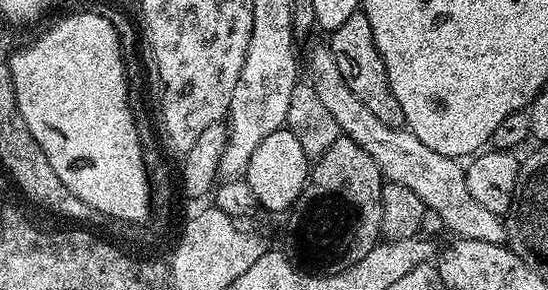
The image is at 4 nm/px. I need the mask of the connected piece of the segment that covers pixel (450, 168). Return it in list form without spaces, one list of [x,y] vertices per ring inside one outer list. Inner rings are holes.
[[[324,44],[324,46],[309,48],[308,70],[312,73],[310,85],[318,92],[318,100],[322,100],[325,108],[334,115],[334,120],[338,120],[341,135],[356,141],[373,158],[387,181],[410,188],[410,192],[414,192],[423,200],[425,207],[438,212],[443,229],[447,233],[452,233],[452,236],[466,240],[482,240],[490,244],[507,243],[508,227],[505,219],[499,214],[482,208],[482,204],[478,204],[478,200],[474,200],[474,196],[470,196],[470,188],[466,188],[465,167],[457,159],[442,156],[442,152],[434,152],[434,148],[426,148],[426,144],[422,144],[422,140],[418,140],[418,136],[414,136],[411,130],[382,124],[382,120],[378,120],[378,116],[374,116],[374,112],[370,112],[370,108],[366,108],[366,104],[362,104],[362,100],[358,100],[358,96],[354,96],[354,92],[350,92],[350,88],[346,88],[346,84],[342,80],[342,72],[338,72],[338,64],[334,61],[331,45]]]

